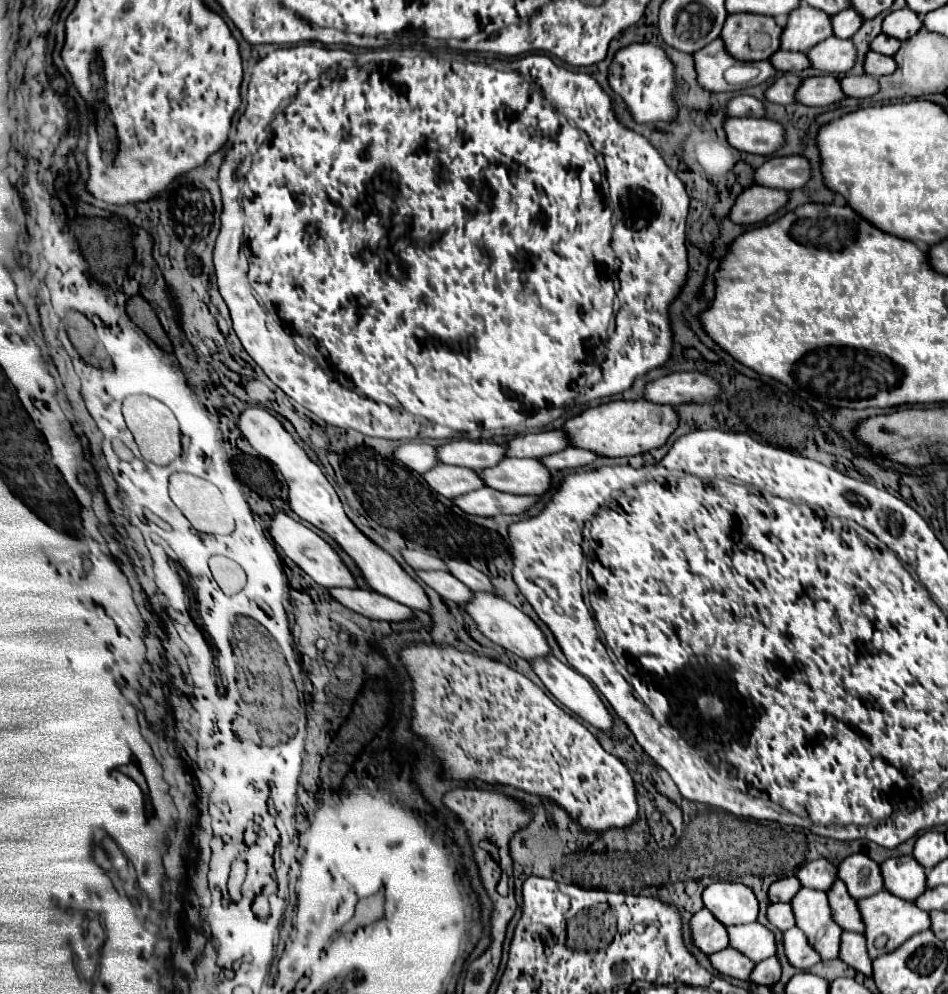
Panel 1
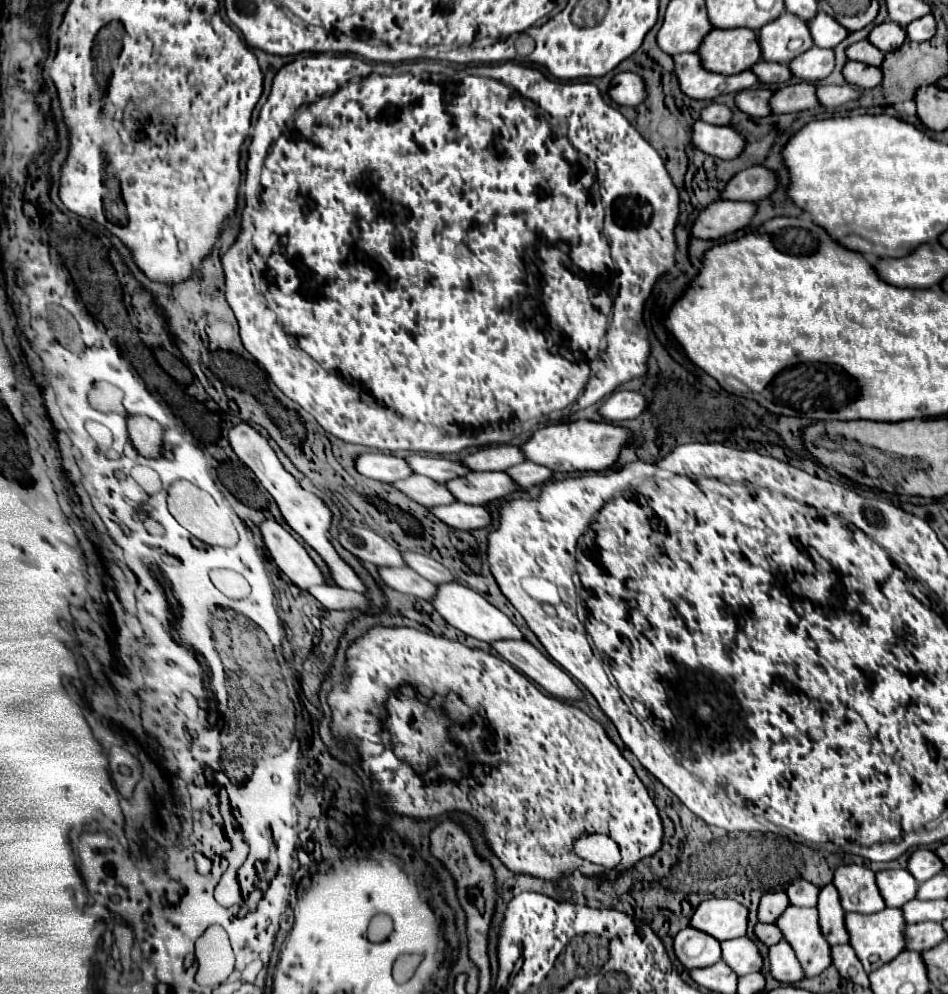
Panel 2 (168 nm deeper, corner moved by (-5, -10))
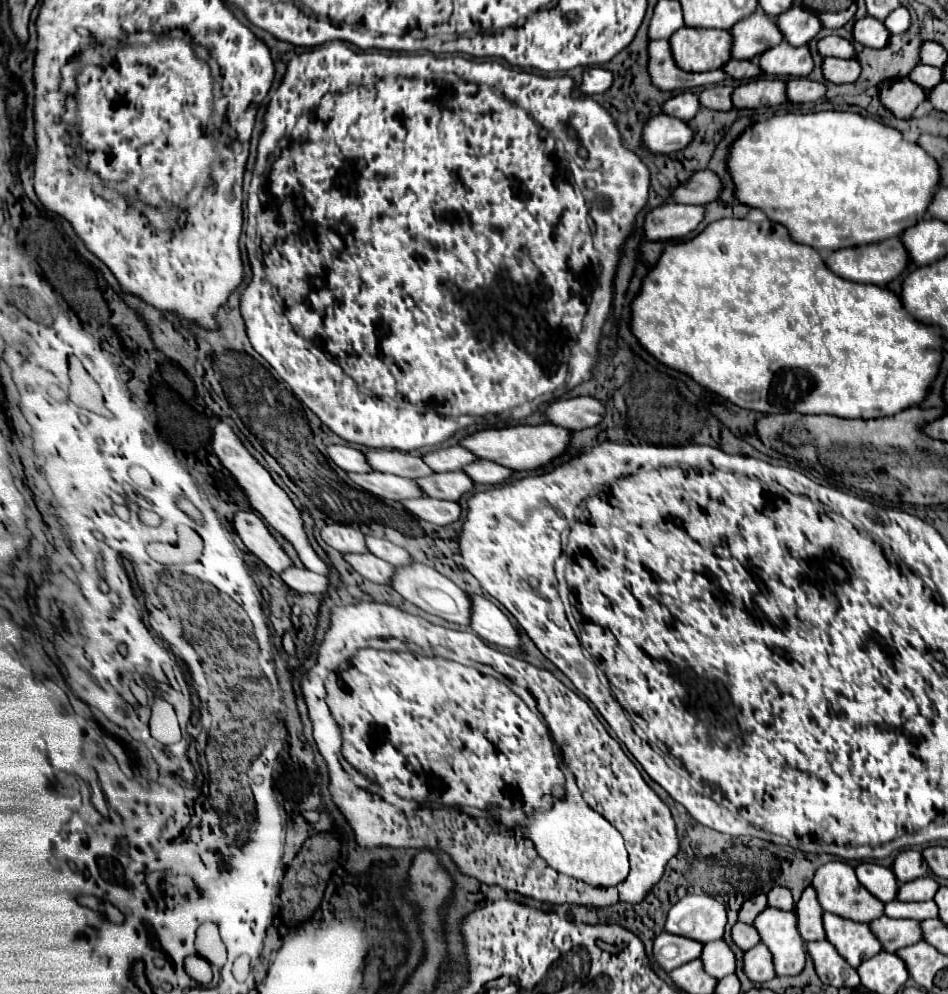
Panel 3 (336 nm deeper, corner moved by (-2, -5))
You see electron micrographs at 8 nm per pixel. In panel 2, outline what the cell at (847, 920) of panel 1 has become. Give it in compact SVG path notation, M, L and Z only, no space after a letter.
M832 883L820 889L818 913L820 913L822 933L830 945L850 941L850 935L846 933L846 925L844 925L844 909L838 901L838 891L834 889Z

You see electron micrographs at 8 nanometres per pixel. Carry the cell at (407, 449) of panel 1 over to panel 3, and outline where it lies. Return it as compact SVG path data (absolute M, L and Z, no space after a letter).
M327 446L327 456L345 472L371 472L361 450L351 446Z

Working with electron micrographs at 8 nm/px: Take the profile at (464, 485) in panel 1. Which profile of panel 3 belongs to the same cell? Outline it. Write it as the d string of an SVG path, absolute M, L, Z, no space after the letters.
M351 472L349 478L359 488L375 494L381 500L405 500L405 498L423 496L413 480L407 480L401 476L389 476L383 472L365 472L365 474Z

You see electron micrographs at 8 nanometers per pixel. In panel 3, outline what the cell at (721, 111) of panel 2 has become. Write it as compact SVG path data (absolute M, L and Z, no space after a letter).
M681 92L663 104L663 114L679 118L679 120L693 118L697 110L699 110L699 100L695 92Z

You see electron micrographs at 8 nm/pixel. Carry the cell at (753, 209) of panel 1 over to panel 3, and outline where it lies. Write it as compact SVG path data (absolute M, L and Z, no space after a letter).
M663 204L647 212L643 222L643 234L647 240L681 238L697 230L703 220L703 206Z

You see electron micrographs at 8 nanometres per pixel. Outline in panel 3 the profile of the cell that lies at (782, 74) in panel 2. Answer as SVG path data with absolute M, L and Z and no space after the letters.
M727 60L727 64L721 70L735 80L745 80L745 78L753 80L761 76L761 70L753 60Z

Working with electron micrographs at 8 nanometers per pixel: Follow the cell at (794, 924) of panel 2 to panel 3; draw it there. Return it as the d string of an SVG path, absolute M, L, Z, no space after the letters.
M765 908L753 922L761 942L769 948L777 976L795 976L805 966L805 942L797 930L797 916L779 908Z

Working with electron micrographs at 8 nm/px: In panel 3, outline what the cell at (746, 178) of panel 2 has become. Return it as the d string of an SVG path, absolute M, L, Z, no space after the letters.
M701 170L701 172L695 172L683 184L679 184L673 190L671 200L677 204L701 204L703 206L703 204L715 200L719 190L721 190L719 178L709 170Z

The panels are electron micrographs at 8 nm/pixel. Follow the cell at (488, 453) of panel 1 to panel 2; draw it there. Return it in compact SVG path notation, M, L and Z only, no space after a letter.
M410 455L410 457L406 457L406 461L414 473L426 475L438 483L446 483L446 481L450 481L454 477L462 477L470 471L462 465L462 461L450 461L450 459L434 457L434 455Z

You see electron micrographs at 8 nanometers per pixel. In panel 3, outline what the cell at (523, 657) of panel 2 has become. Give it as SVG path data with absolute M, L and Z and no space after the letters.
M469 592L467 596L471 596L471 630L499 648L517 652L521 638L519 632L511 626L509 618L489 598L473 592Z

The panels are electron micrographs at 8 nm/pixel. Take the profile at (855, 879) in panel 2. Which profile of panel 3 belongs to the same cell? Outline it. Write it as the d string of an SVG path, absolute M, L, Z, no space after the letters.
M829 862L829 864L821 866L815 872L815 878L813 878L811 886L815 888L817 900L819 900L819 904L825 912L837 914L837 916L853 920L853 922L871 922L871 920L883 916L883 902L877 900L871 892L867 892L859 884L859 880L855 880L855 870L849 864Z

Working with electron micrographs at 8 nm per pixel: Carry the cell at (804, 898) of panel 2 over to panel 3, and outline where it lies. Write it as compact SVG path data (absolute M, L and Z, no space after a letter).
M775 886L769 894L767 894L767 906L773 908L781 908L781 910L793 910L793 896L787 888L783 886Z

